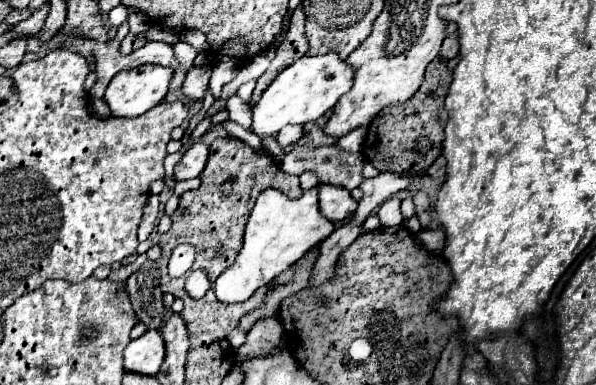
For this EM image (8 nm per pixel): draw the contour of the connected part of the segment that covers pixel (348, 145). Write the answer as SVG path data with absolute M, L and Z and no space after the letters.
M360 127L339 139L335 145L348 152L361 152L368 132L367 127Z

